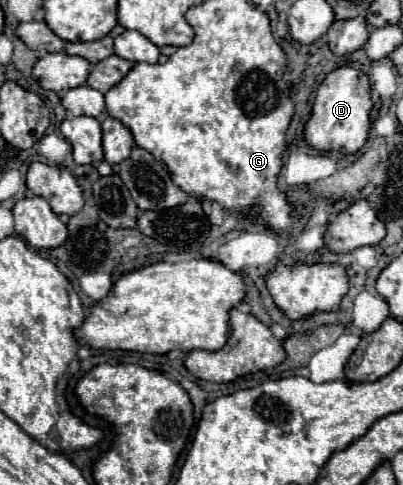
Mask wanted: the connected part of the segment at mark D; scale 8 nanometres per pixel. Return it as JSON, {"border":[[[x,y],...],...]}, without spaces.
{"border":[[[339,67],[331,71],[319,85],[311,117],[305,123],[307,145],[317,151],[339,151],[343,155],[357,153],[369,137],[371,107],[371,87],[365,73],[353,67]]]}

